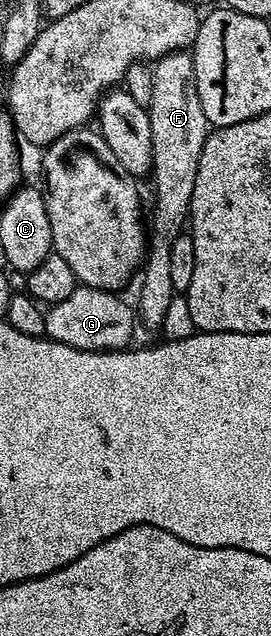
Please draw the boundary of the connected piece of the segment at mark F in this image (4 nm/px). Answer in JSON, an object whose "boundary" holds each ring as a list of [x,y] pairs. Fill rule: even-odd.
{"boundary":[[[177,52],[175,54],[166,54],[163,58],[155,59],[152,66],[152,79],[154,80],[154,96],[150,96],[150,104],[147,106],[148,115],[150,116],[150,136],[152,137],[152,168],[150,171],[150,179],[156,185],[156,203],[152,206],[152,218],[150,214],[150,237],[146,242],[146,257],[142,263],[142,275],[144,274],[144,283],[140,286],[140,310],[138,306],[138,318],[141,323],[144,322],[148,326],[163,327],[164,317],[166,316],[166,308],[170,308],[170,300],[177,297],[178,291],[174,288],[174,284],[170,284],[170,248],[174,244],[174,240],[180,234],[185,233],[186,227],[189,225],[188,209],[190,208],[190,200],[194,196],[194,176],[198,176],[198,160],[202,156],[202,148],[206,144],[210,133],[210,127],[206,120],[206,112],[202,112],[202,100],[198,100],[198,84],[194,76],[194,64],[192,63],[191,53]]]}

